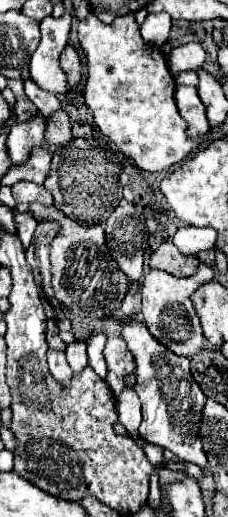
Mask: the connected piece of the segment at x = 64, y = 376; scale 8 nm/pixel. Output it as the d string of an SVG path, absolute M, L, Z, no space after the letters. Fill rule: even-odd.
M49 350L47 352L47 362L49 362L51 376L57 380L57 384L61 384L65 388L71 382L71 378L73 378L73 370L65 362L65 352L53 352L53 350Z

